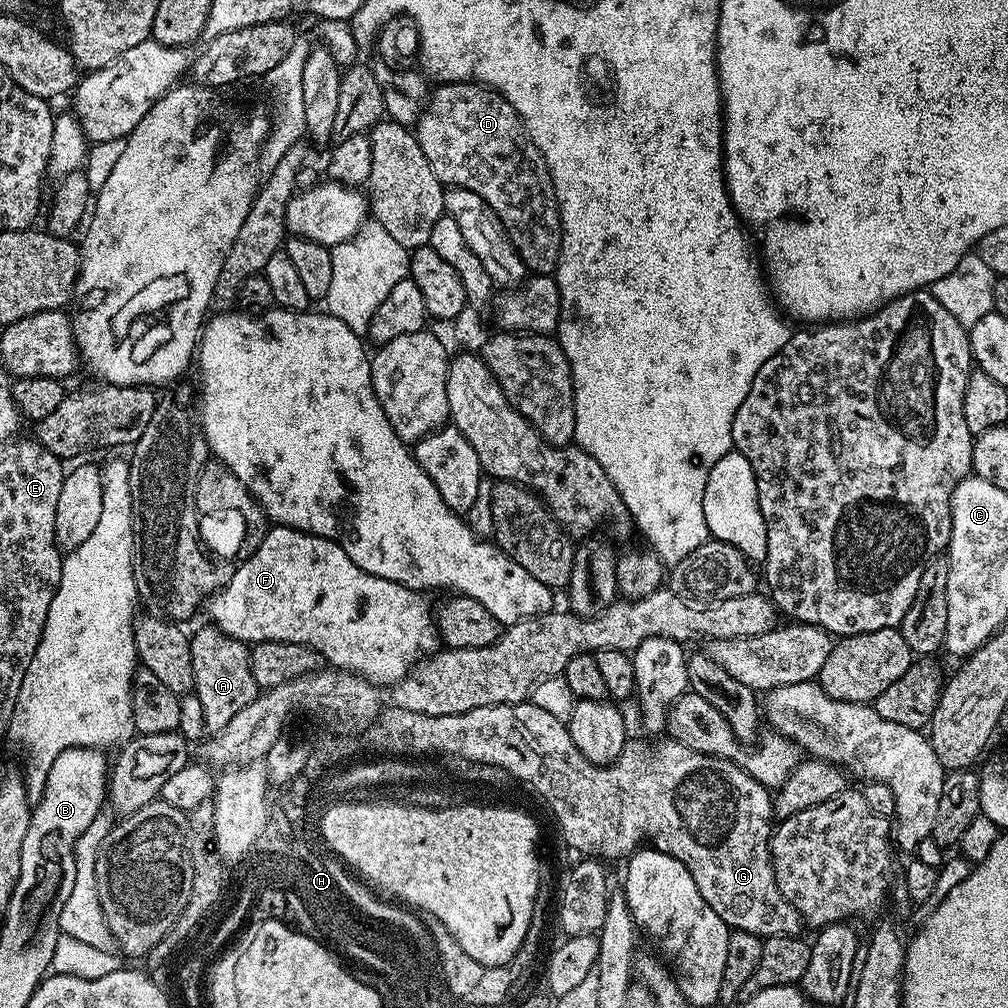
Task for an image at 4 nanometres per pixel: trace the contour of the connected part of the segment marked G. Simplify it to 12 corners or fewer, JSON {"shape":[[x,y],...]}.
{"shape":[[739,764],[742,818],[718,852],[694,866],[702,898],[729,929],[794,936],[802,928],[778,890],[756,832],[772,796]]}

